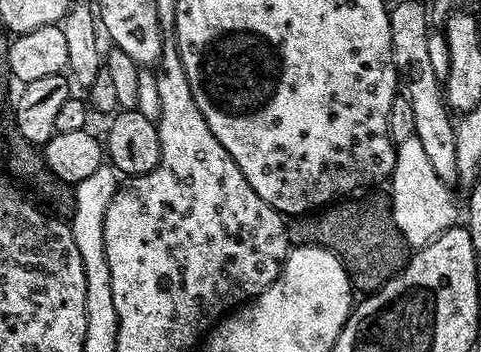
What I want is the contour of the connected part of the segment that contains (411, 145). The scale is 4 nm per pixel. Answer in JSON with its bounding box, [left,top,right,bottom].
[389,136,457,247]

